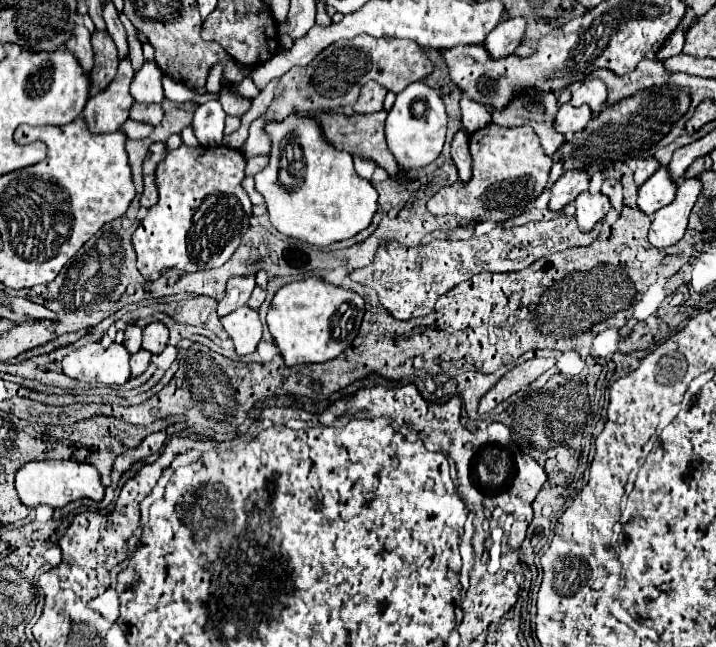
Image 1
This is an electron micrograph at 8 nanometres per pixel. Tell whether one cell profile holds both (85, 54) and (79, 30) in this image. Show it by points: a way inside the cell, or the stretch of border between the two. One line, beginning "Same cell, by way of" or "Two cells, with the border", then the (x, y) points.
Same cell, by way of (80, 42)

